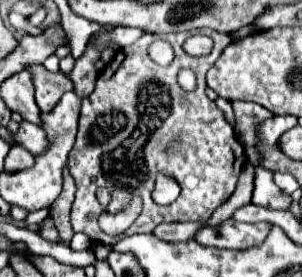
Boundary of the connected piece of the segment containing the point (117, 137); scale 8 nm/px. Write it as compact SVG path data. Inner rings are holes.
M203 29L201 35L213 39L213 51L203 57L191 57L183 51L183 43L191 35L193 33L171 33L161 37L169 41L175 51L175 59L167 67L161 67L149 59L149 45L159 39L157 35L143 35L133 45L121 47L113 61L105 65L97 77L95 91L83 99L77 141L67 159L69 173L77 185L71 209L71 227L73 231L85 233L95 243L113 245L121 239L121 235L113 237L103 233L99 227L99 217L101 213L123 211L135 195L143 199L143 211L123 233L125 237L133 233L151 233L159 223L169 221L205 223L235 191L239 171L245 163L245 149L239 143L235 129L225 121L215 101L211 101L205 93L205 75L223 49L231 43L231 37ZM181 69L191 69L197 75L195 91L187 93L179 87L177 73ZM153 93L159 95L163 109L167 111L153 111ZM151 119L153 127L149 127ZM157 173L167 173L181 187L179 199L171 205L157 205L151 197ZM101 187L107 187L111 193L111 203L107 207L97 201L97 191Z

